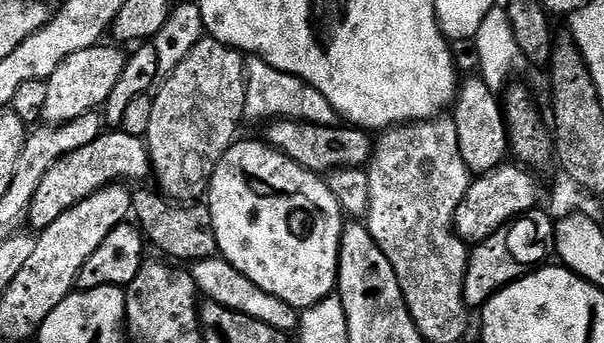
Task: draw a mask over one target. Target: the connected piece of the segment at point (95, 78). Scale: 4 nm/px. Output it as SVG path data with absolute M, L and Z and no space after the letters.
M92 46L66 58L47 79L47 102L43 120L46 125L58 126L79 119L87 112L100 109L115 90L127 63L126 53L117 48Z

